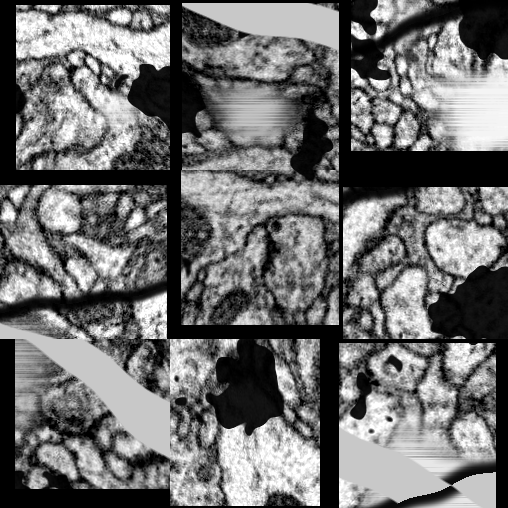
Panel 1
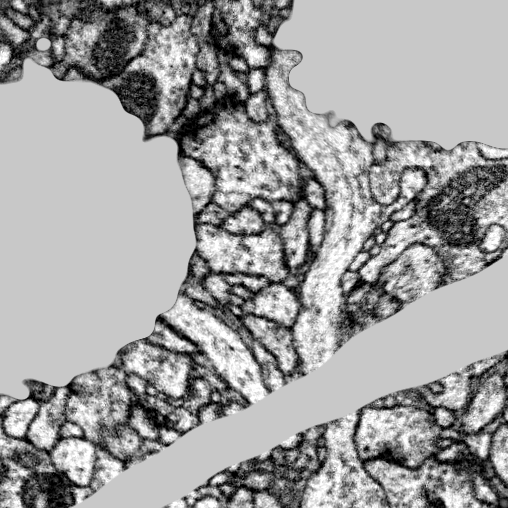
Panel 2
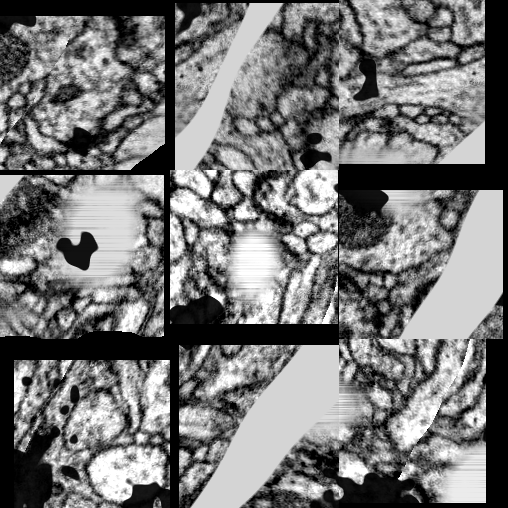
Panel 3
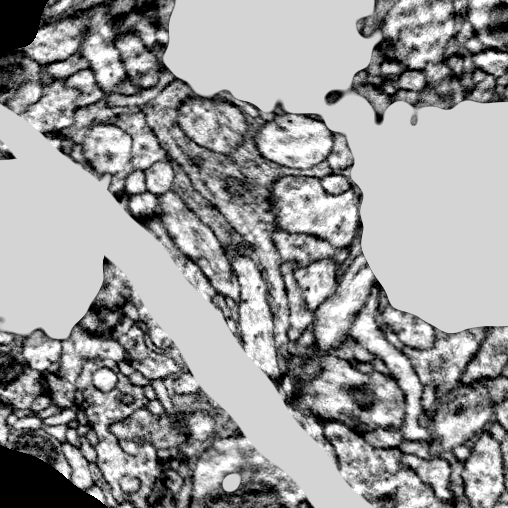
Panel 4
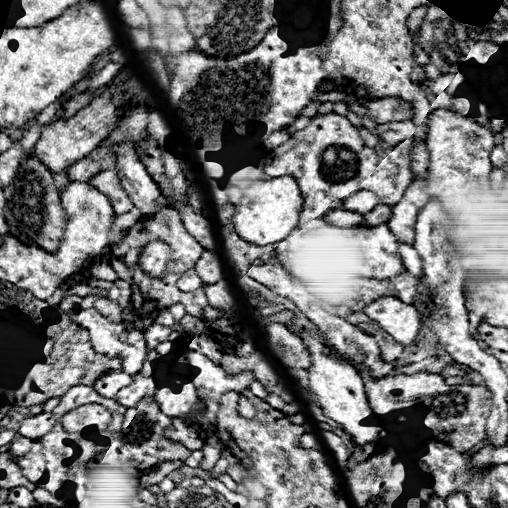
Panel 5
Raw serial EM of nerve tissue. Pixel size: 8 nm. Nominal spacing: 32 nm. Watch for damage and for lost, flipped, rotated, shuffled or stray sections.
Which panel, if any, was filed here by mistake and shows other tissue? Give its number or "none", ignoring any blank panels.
none

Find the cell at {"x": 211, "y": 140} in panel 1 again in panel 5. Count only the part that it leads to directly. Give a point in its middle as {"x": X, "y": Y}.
{"x": 394, "y": 132}

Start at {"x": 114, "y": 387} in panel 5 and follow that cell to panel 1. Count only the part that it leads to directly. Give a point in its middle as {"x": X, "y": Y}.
{"x": 60, "y": 460}

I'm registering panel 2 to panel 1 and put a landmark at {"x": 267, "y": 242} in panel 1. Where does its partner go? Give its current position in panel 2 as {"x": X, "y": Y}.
{"x": 379, "y": 458}

